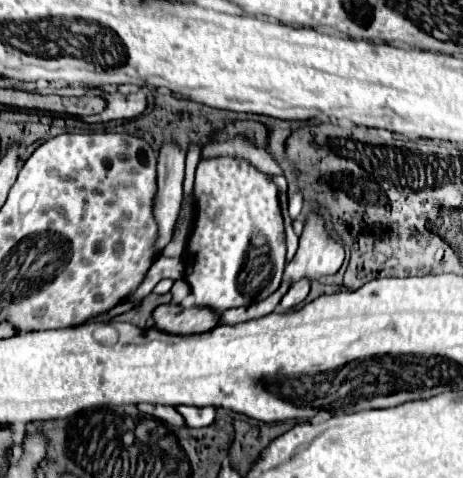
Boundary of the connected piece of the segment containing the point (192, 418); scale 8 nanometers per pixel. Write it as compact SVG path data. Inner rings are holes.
M175 406L175 410L183 416L185 426L193 426L193 428L201 428L201 426L209 426L215 418L215 408L197 408L197 406Z

